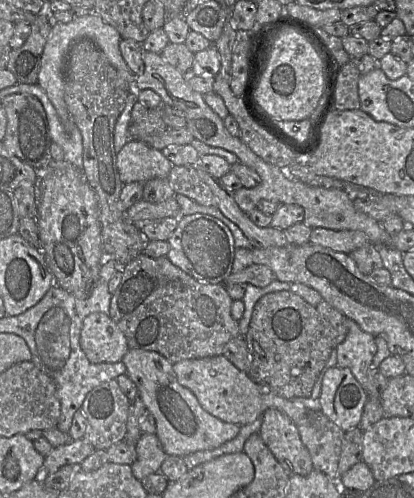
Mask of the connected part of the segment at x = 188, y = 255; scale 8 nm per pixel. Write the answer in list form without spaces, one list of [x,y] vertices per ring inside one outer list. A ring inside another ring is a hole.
[[[201,213],[180,216],[177,227],[167,241],[170,249],[166,257],[200,283],[224,284],[233,273],[234,237],[229,228],[213,216]]]

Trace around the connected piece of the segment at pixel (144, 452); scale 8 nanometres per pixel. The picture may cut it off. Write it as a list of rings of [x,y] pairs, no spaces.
[[[142,433],[135,445],[136,460],[131,465],[132,473],[138,480],[159,472],[167,454],[156,434]]]

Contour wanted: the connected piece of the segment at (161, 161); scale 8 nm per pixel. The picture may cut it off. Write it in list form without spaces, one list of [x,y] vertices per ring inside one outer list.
[[[129,140],[117,154],[117,167],[123,184],[145,183],[153,178],[167,178],[173,164],[161,150],[139,140]]]

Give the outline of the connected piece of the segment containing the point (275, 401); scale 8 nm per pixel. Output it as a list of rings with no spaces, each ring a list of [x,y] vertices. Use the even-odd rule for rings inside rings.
[[[225,356],[182,360],[173,364],[173,370],[180,385],[188,388],[197,398],[201,407],[218,419],[236,425],[245,425],[260,418],[270,408],[285,413],[298,423],[309,412],[303,405],[282,398],[257,384],[247,373],[235,367]]]

